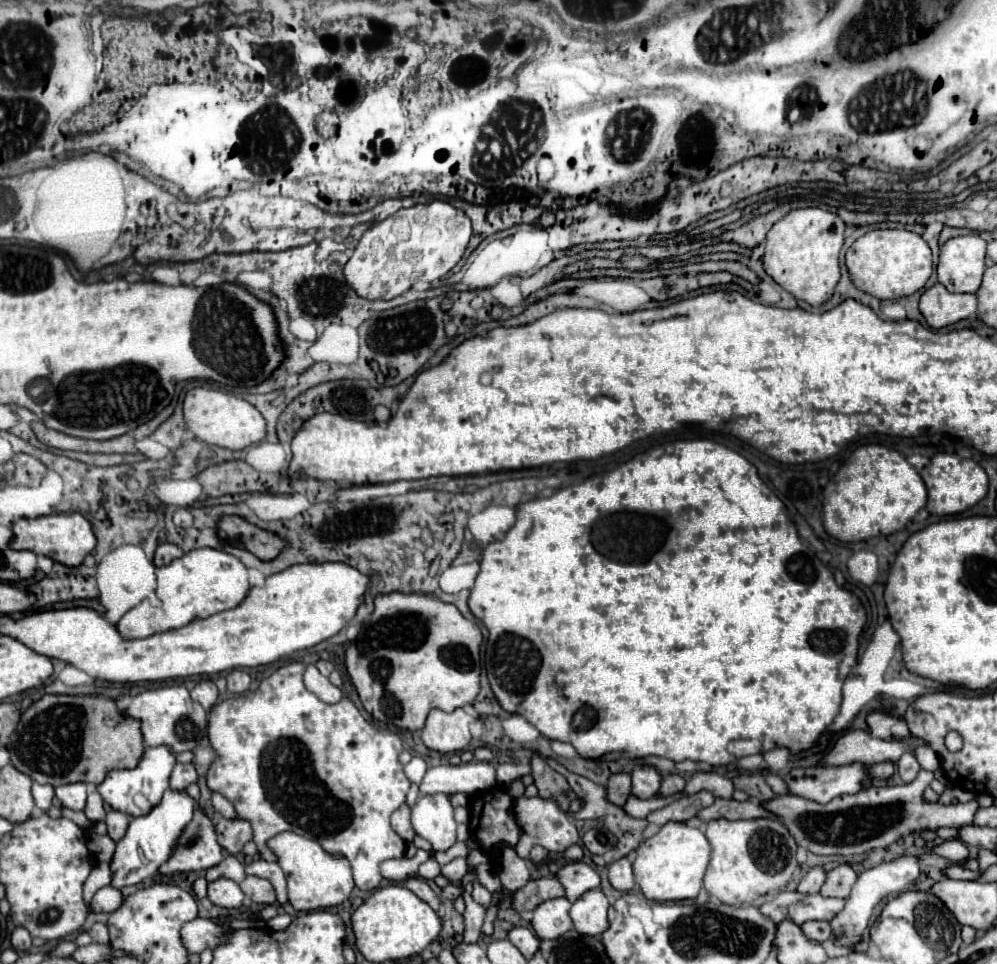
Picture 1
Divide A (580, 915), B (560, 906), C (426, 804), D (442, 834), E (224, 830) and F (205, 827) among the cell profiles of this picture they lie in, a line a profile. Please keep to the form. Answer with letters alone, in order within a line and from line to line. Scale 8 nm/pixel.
A
B
C D
E
F

